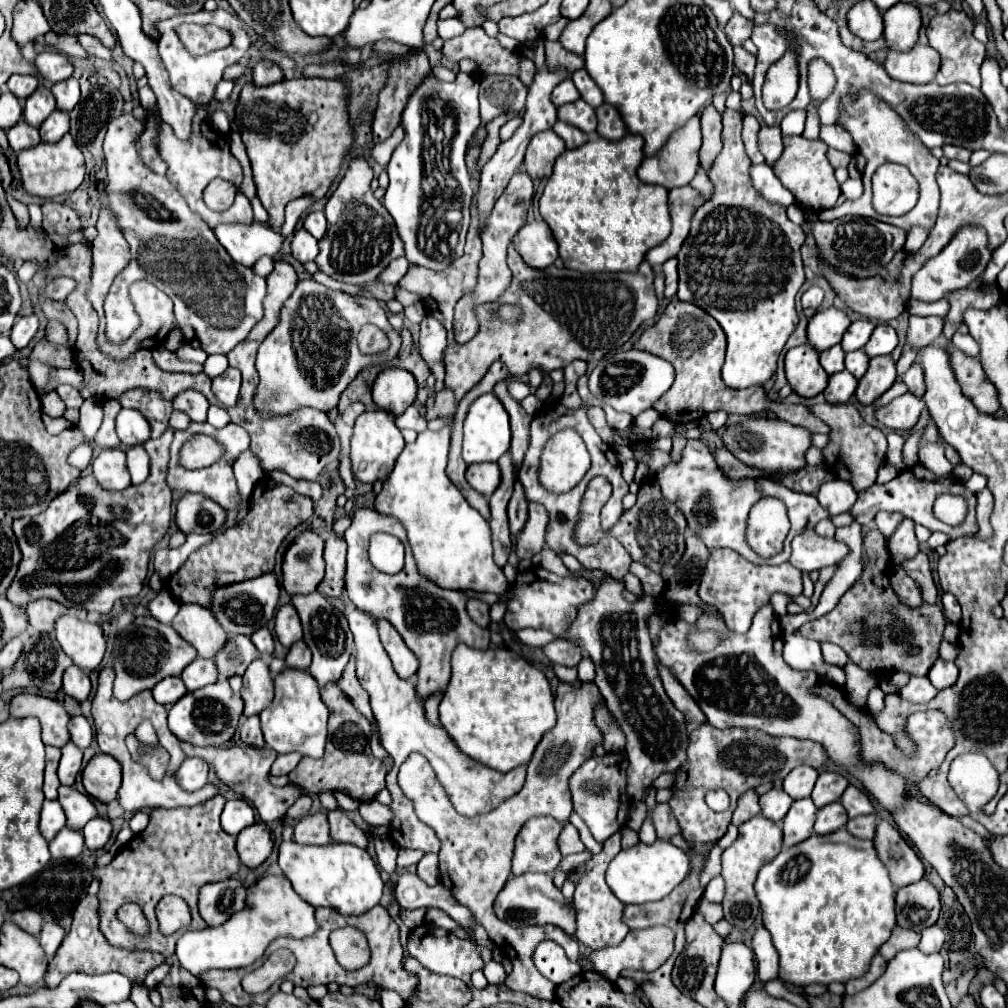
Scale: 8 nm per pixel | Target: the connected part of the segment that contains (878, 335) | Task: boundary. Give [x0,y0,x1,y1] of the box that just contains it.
[864,325,896,357]

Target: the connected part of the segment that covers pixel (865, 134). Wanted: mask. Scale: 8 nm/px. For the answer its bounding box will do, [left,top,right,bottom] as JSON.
[818,93,940,231]

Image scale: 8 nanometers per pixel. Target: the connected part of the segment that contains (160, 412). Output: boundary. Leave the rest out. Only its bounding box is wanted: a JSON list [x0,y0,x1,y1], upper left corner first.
[120,389,172,439]

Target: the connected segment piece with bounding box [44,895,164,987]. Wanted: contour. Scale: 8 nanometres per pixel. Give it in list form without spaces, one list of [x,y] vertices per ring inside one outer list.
[[[86,895],[76,911],[74,911],[74,923],[70,933],[64,937],[62,945],[58,947],[54,959],[48,965],[48,973],[44,977],[48,987],[56,987],[68,973],[72,971],[80,971],[80,973],[88,973],[88,975],[96,975],[96,973],[108,973],[108,971],[120,971],[124,975],[128,975],[132,981],[142,981],[146,977],[146,971],[150,971],[152,967],[164,963],[164,955],[158,955],[154,951],[126,951],[126,949],[114,949],[114,945],[110,945],[106,941],[106,937],[100,933],[98,929],[98,899],[94,895]]]

